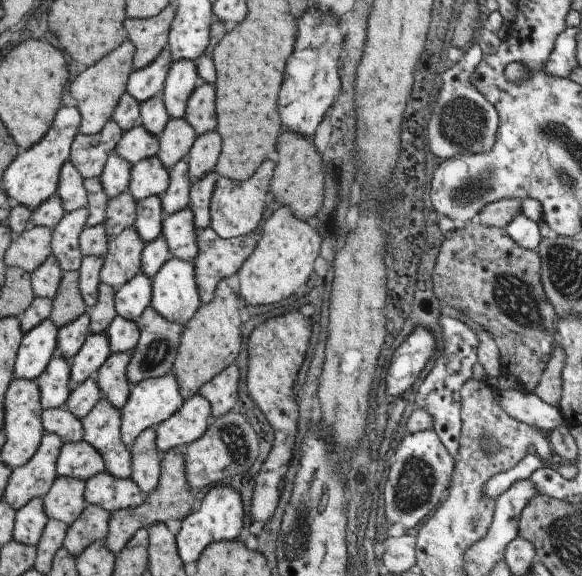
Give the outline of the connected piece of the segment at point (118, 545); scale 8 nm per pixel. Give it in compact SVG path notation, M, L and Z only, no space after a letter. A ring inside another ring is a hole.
M170 449L168 452L163 453L160 459L160 470L156 488L146 495L145 501L134 508L110 512L107 534L102 543L105 545L105 549L108 549L114 556L124 548L124 545L126 545L138 529L147 528L152 524L168 521L168 519L183 520L189 515L194 499L190 496L190 488L184 477L183 456Z

